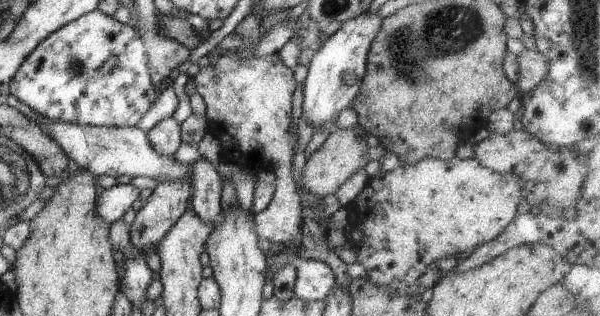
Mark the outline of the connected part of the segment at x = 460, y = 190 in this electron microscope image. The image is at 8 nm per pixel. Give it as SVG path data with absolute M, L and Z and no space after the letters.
M455 157L443 161L423 158L417 164L405 164L369 177L363 192L352 204L363 202L367 192L371 192L371 210L367 210L357 224L363 232L363 240L355 246L357 261L365 267L366 278L375 286L387 292L421 296L427 288L434 287L441 280L437 260L478 248L500 236L517 218L517 208L524 198L524 183L515 174L489 170L476 159L459 160Z

